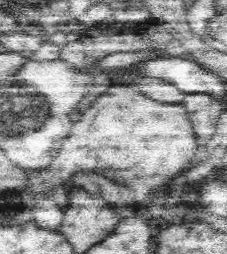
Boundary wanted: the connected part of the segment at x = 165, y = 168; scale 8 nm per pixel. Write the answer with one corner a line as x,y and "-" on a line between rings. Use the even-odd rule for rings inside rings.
111,83
109,88
101,94
85,112
83,116
73,124
69,136
63,140
59,152
55,154
53,162
49,168
43,172
31,172
27,188
33,192
37,199
46,199
53,190
67,180
71,180
79,172
89,172
89,174
101,174
119,186
127,186
131,194
135,196
133,200
145,202
158,195
159,189
163,184
191,158
195,156
195,138
193,130
189,126
189,118
185,110
179,104
159,104
133,87
126,86
124,83

